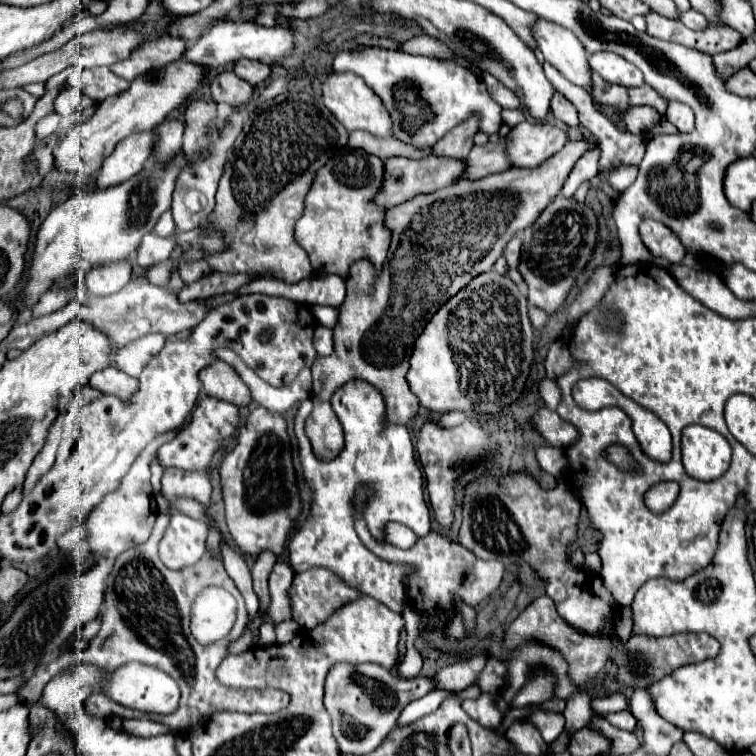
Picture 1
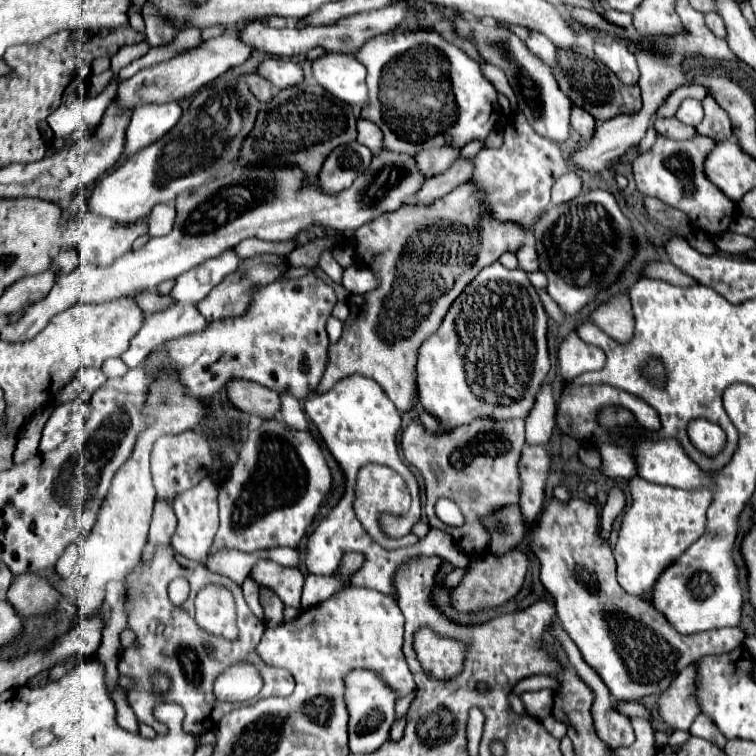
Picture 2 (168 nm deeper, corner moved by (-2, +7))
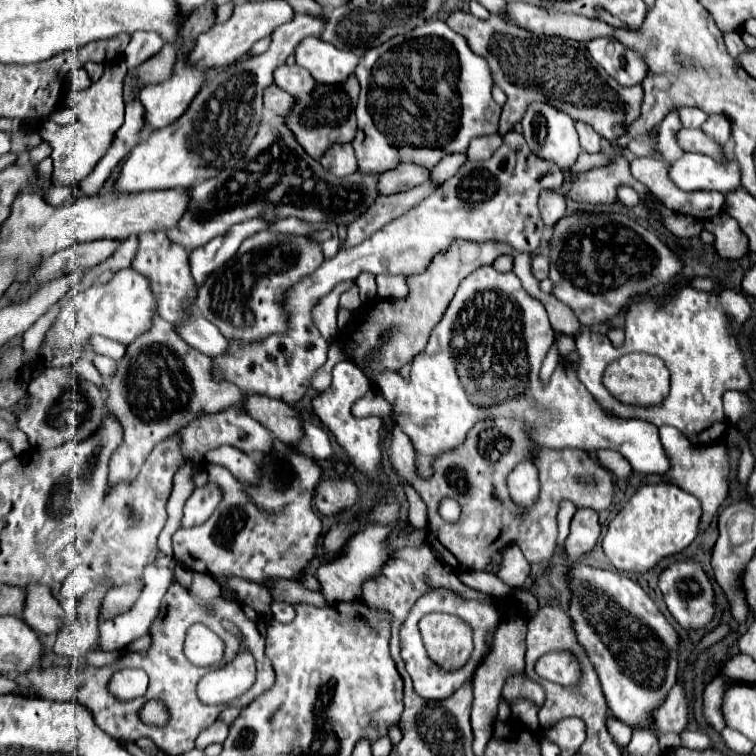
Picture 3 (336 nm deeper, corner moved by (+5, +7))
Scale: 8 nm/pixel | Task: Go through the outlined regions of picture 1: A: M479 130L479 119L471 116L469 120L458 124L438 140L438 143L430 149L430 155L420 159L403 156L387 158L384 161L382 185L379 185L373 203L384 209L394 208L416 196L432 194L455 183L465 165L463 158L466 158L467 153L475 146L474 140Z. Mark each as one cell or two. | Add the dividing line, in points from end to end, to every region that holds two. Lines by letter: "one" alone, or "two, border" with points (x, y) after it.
A: two, border (430, 155), (446, 158), (462, 160)

